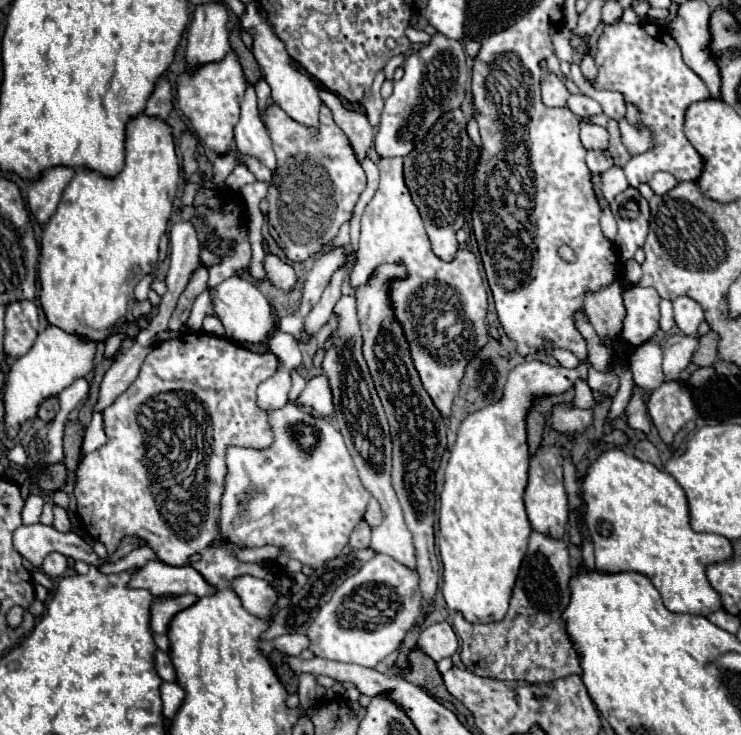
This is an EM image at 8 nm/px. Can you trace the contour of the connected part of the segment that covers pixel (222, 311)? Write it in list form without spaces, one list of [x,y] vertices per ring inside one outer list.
[[[230,277],[208,291],[216,317],[226,329],[226,337],[238,343],[262,343],[274,331],[274,313],[268,299],[258,291],[256,285],[242,277]]]

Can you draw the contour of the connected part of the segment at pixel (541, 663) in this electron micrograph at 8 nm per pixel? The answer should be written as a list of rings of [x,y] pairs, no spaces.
[[[532,533],[526,557],[522,561],[512,599],[510,599],[510,609],[504,615],[502,621],[492,621],[492,623],[468,623],[460,613],[454,615],[454,631],[460,637],[462,645],[462,663],[476,675],[480,677],[494,677],[502,681],[514,681],[522,679],[526,683],[550,683],[568,675],[582,675],[580,667],[580,653],[574,649],[574,643],[570,641],[566,633],[566,623],[562,619],[564,609],[570,603],[570,579],[572,579],[572,567],[570,567],[570,557],[568,557],[568,547],[564,541]]]

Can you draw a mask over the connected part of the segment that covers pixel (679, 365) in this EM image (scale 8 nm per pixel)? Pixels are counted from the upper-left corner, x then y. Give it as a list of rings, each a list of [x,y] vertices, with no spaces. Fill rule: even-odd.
[[[702,321],[698,327],[696,335],[668,335],[666,345],[662,347],[664,351],[664,361],[662,361],[662,371],[664,371],[664,381],[676,381],[680,371],[684,371],[690,361],[694,351],[698,349],[698,341],[702,335],[710,331],[708,321]]]

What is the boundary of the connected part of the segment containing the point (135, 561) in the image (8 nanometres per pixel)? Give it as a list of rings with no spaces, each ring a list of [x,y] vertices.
[[[138,547],[132,553],[128,553],[126,557],[122,557],[120,561],[100,567],[100,571],[104,571],[104,573],[122,573],[122,571],[128,571],[128,569],[134,569],[134,567],[144,567],[144,563],[154,561],[154,559],[156,559],[156,551],[152,551],[150,547]]]

